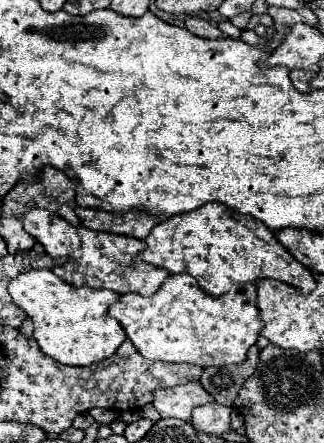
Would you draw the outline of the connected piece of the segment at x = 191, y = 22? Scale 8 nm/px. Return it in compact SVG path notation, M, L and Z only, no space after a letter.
M186 16L186 28L196 34L196 36L202 36L202 38L222 38L224 34L212 26L208 20L200 18L200 16Z

